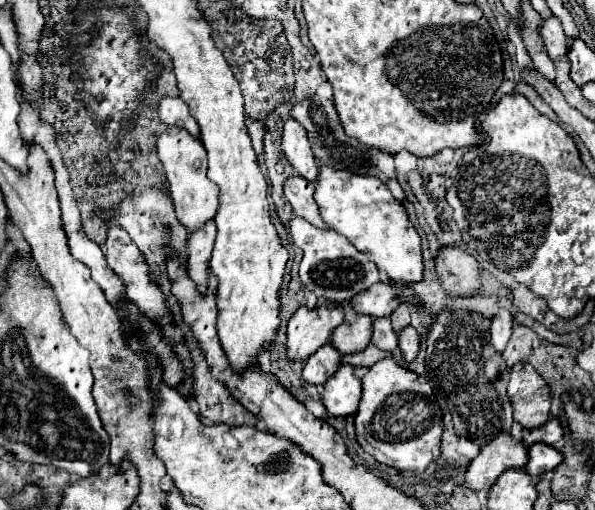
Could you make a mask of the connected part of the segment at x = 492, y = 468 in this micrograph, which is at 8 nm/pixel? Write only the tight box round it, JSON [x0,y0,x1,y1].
[466,433,528,491]

